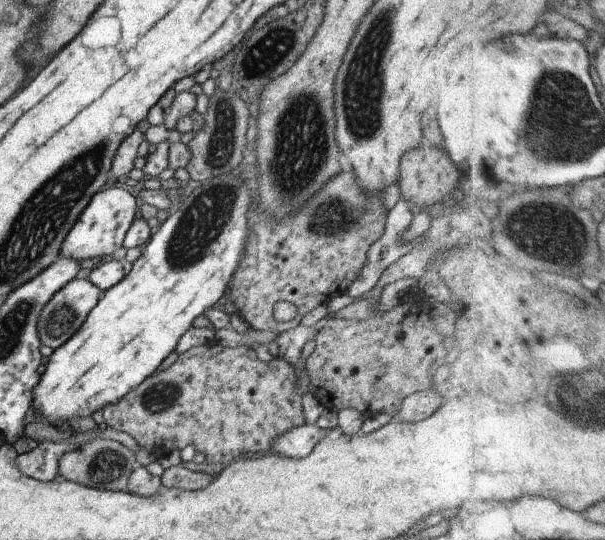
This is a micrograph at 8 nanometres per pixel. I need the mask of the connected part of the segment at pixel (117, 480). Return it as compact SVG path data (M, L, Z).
M96 438L81 444L80 449L65 452L59 458L57 476L94 489L127 491L129 475L138 466L133 452L112 439Z

